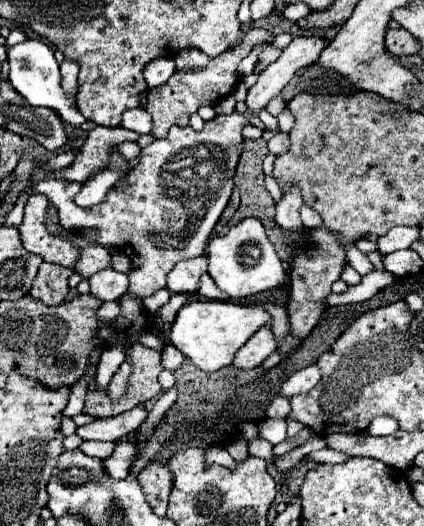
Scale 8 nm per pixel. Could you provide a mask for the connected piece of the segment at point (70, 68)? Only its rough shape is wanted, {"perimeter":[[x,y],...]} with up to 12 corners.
{"perimeter":[[72,60],[60,64],[62,86],[66,92],[78,90],[78,64]]}

